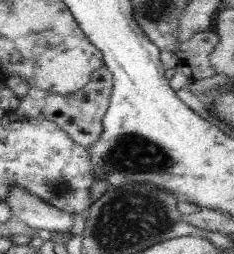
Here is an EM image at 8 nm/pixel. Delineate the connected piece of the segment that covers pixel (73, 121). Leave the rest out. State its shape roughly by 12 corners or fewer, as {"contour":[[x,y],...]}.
{"contour":[[103,65],[76,92],[30,88],[17,116],[55,122],[96,144],[113,74]]}

